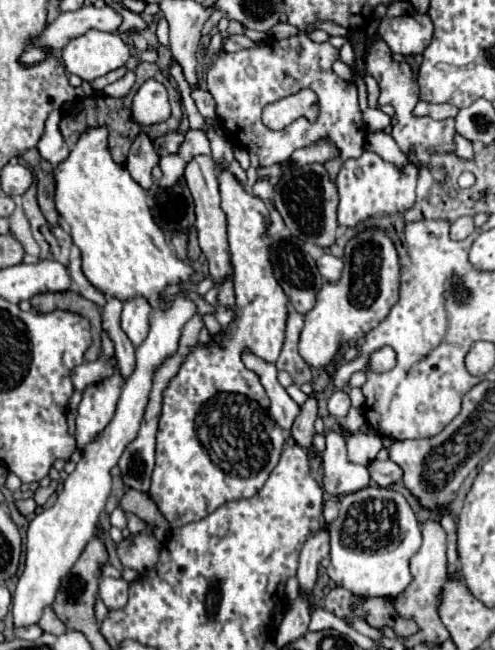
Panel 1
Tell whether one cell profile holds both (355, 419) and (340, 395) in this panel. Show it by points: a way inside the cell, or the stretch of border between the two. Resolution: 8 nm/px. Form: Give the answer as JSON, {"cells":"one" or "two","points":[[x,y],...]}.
{"cells":"two","points":[[341,420],[345,419],[345,416],[347,416],[349,410],[352,407]]}

